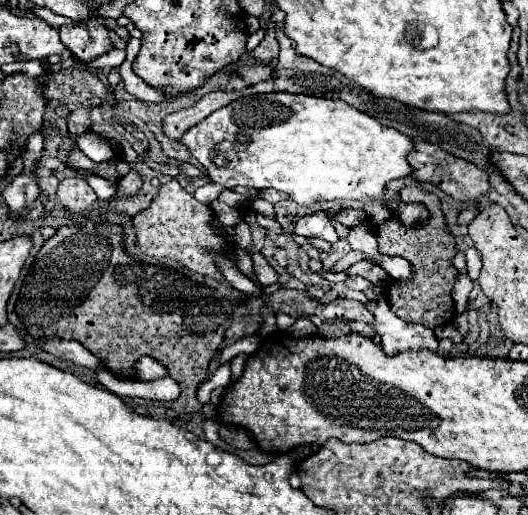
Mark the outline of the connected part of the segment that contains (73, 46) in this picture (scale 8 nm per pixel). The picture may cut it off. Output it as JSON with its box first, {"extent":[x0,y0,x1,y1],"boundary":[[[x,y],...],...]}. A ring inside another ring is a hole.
{"extent":[59,16,113,62],"boundary":[[[95,16],[71,26],[59,26],[59,36],[71,54],[81,62],[89,62],[113,48],[109,44],[107,28],[103,28]]]}

